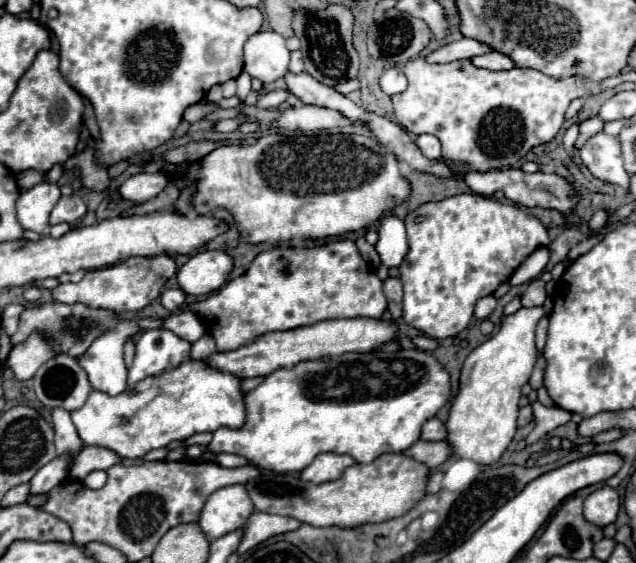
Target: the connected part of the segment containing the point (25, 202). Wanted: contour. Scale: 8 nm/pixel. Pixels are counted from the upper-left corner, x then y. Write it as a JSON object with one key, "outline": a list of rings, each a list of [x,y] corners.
{"outline":[[[38,183],[32,189],[20,193],[16,213],[22,229],[44,233],[48,227],[48,215],[60,197],[60,187],[54,183]]]}

